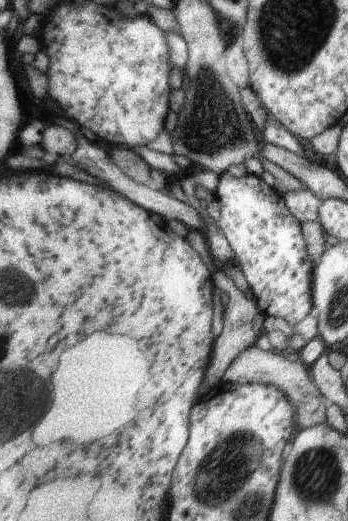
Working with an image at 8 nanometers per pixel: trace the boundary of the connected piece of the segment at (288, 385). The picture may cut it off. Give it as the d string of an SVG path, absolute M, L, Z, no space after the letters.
M255 346L240 352L232 364L226 368L221 378L224 383L262 383L277 386L285 393L289 400L297 407L297 419L300 429L305 429L320 423L326 423L328 404L321 396L320 390L306 370L305 363L294 354L275 354Z

